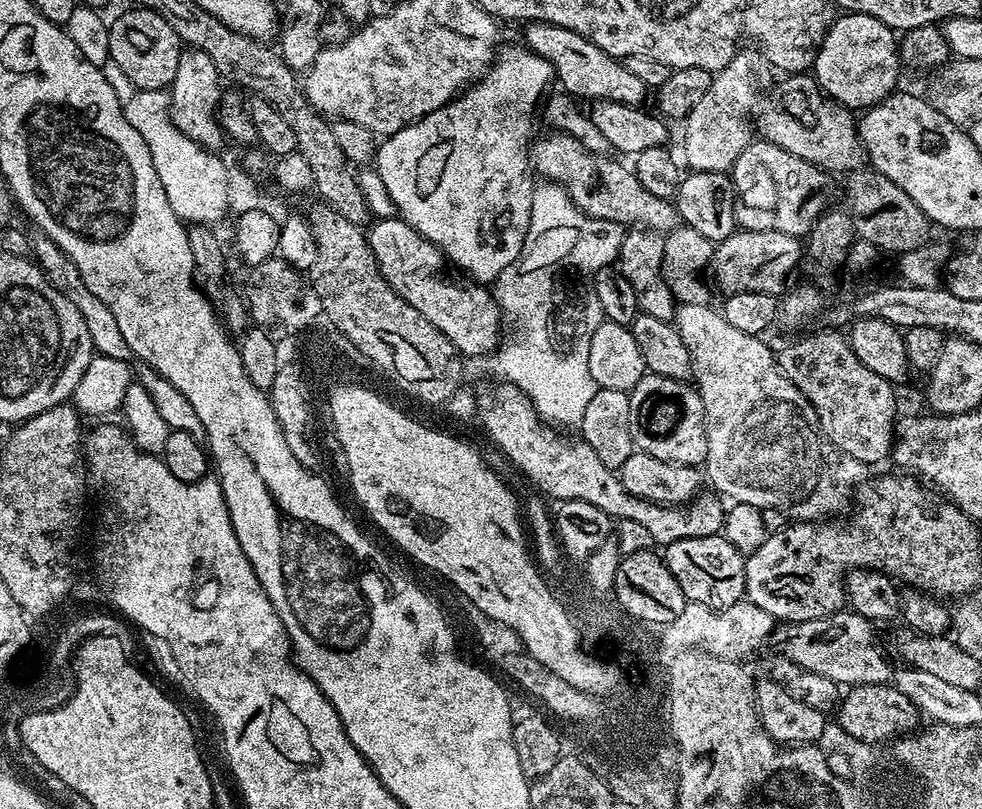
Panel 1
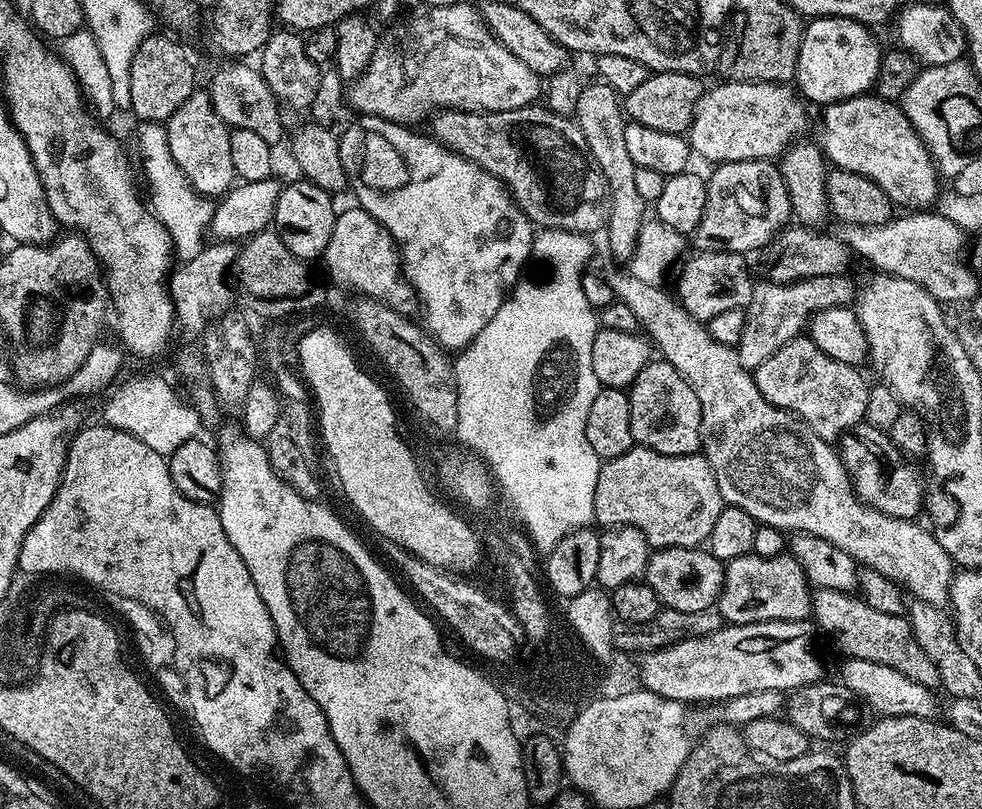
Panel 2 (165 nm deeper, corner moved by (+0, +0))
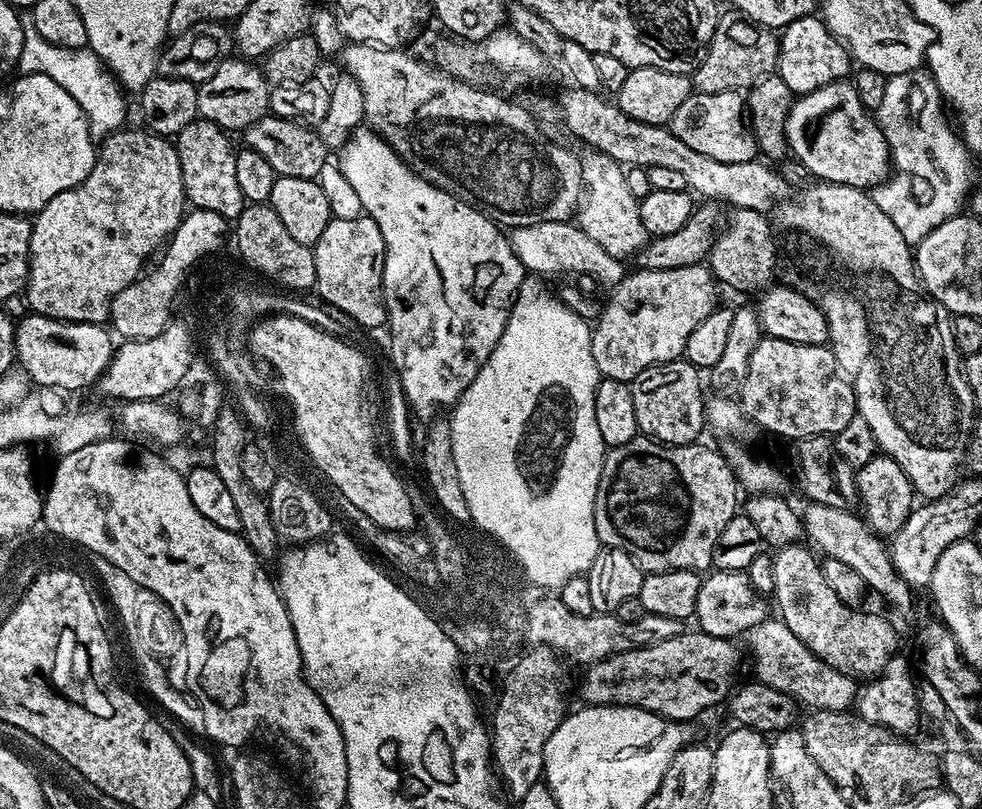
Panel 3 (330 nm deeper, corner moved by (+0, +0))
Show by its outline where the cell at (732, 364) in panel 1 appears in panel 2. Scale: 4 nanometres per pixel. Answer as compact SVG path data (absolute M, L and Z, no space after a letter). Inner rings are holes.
M630 274L623 275L613 278L611 295L634 310L640 328L651 337L654 344L656 339L656 344L660 347L659 355L673 364L690 382L694 394L698 394L702 410L702 455L714 470L714 478L725 505L746 510L746 514L753 516L759 523L792 534L814 534L846 550L846 554L856 559L857 565L872 568L899 582L913 597L937 606L947 605L954 565L950 554L942 550L931 531L923 523L916 524L915 519L899 520L865 504L852 487L852 480L839 451L829 441L818 438L818 434L814 434L814 430L800 416L771 404L762 390L758 390L755 375L744 368L736 348L716 342L708 333L707 327L694 319L671 291L664 292L665 289L661 286L643 284Z

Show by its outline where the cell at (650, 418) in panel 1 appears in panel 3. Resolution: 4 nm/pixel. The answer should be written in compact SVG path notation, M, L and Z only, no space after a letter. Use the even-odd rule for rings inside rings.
M686 358L662 362L642 370L630 381L634 394L634 414L643 435L659 440L661 444L694 444L701 439L700 431L706 428L706 395L700 389L701 369L695 368Z

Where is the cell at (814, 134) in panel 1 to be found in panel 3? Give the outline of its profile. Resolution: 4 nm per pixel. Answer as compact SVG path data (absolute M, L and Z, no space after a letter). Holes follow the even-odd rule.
M693 91L686 102L678 106L670 127L673 134L690 146L690 150L698 150L698 154L706 154L706 158L715 158L727 164L757 159L756 135L752 133L752 125L746 119L746 100L739 91L718 94Z

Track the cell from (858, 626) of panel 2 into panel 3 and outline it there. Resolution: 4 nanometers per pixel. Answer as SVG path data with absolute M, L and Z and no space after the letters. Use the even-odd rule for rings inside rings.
M801 543L787 544L785 548L775 549L772 556L774 590L770 596L774 601L775 611L776 608L780 611L777 612L779 619L783 620L786 626L790 626L794 638L802 641L815 656L822 658L822 662L834 666L839 672L847 672L853 678L861 678L860 676L875 678L879 676L898 652L896 632L892 629L891 622L876 614L856 612L860 610L838 600L834 590L830 590L830 585L826 583L826 578L822 578L821 561L812 557L813 549L811 547L808 547L809 549L804 547Z

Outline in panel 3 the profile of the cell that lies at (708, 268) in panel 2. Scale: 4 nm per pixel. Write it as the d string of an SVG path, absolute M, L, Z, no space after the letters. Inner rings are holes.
M703 263L682 266L678 270L650 270L640 268L629 271L624 280L611 289L612 296L603 305L599 320L592 328L592 353L601 377L609 380L631 381L642 370L655 364L679 360L684 356L684 347L694 330L718 307L716 288L718 281Z

